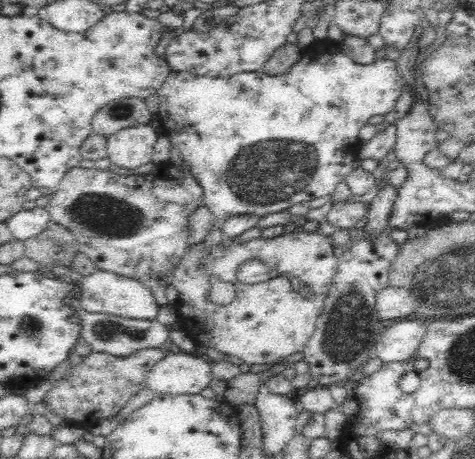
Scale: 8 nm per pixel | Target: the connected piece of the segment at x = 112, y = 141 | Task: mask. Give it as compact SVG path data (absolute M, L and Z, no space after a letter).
M156 123L122 128L107 137L107 156L112 165L134 170L152 162L160 130Z

